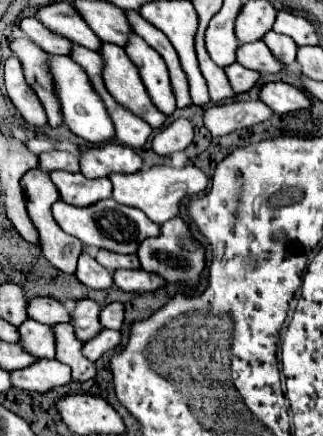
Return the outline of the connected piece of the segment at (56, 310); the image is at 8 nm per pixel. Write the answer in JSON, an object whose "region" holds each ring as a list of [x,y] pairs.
{"region":[[[30,298],[26,304],[26,312],[30,318],[48,326],[58,322],[70,322],[70,312],[62,306],[62,302],[54,298]]]}

